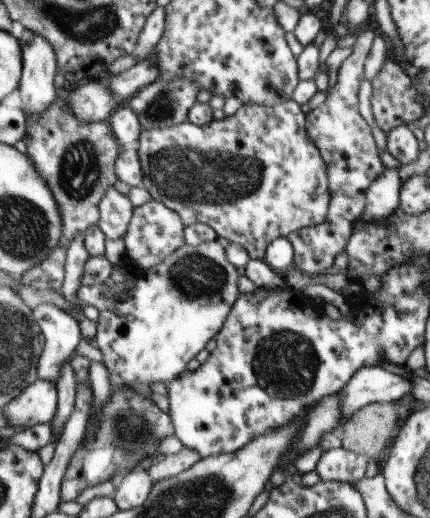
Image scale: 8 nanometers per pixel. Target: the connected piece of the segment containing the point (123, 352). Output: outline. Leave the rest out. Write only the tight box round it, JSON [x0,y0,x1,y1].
[76,240,238,398]

